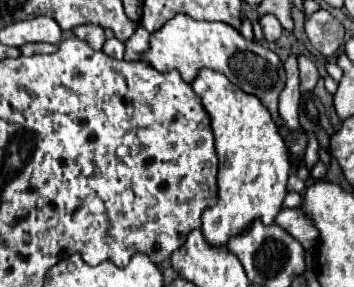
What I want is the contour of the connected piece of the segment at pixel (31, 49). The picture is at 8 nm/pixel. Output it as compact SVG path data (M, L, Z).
M27 43L21 49L21 55L37 55L37 53L53 53L57 51L55 45L49 45L49 43Z

